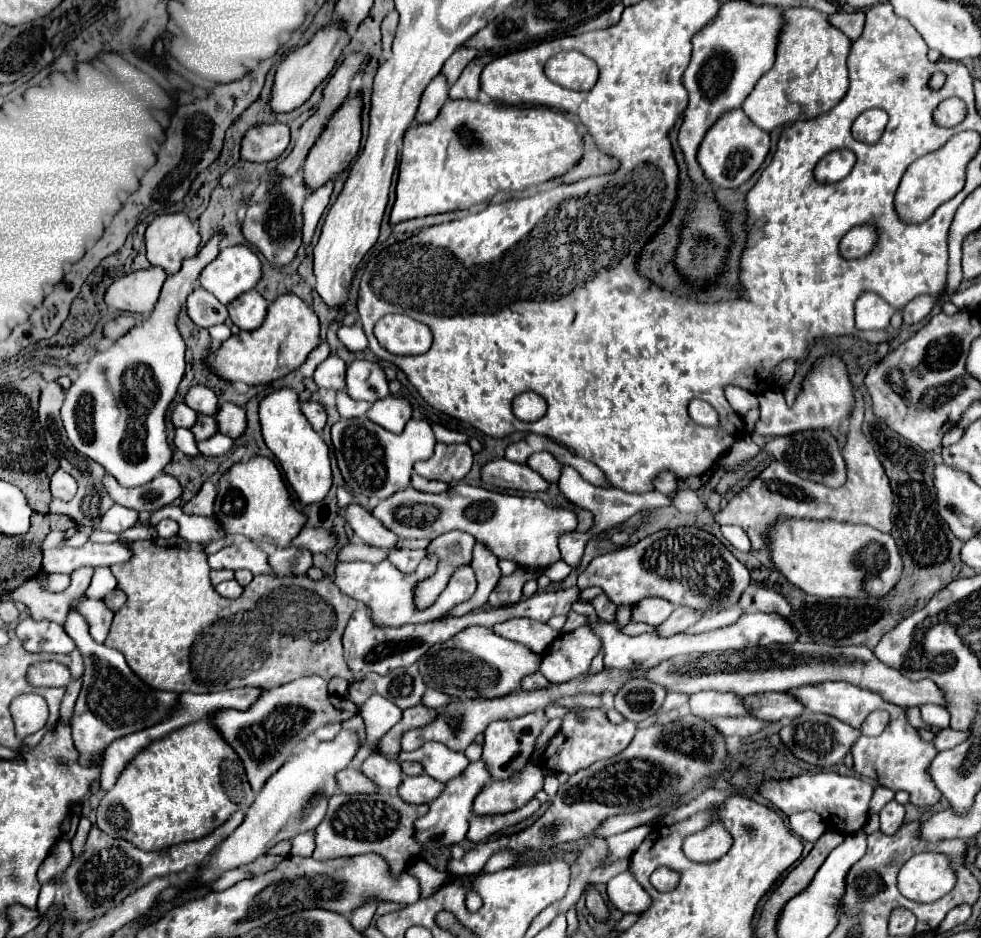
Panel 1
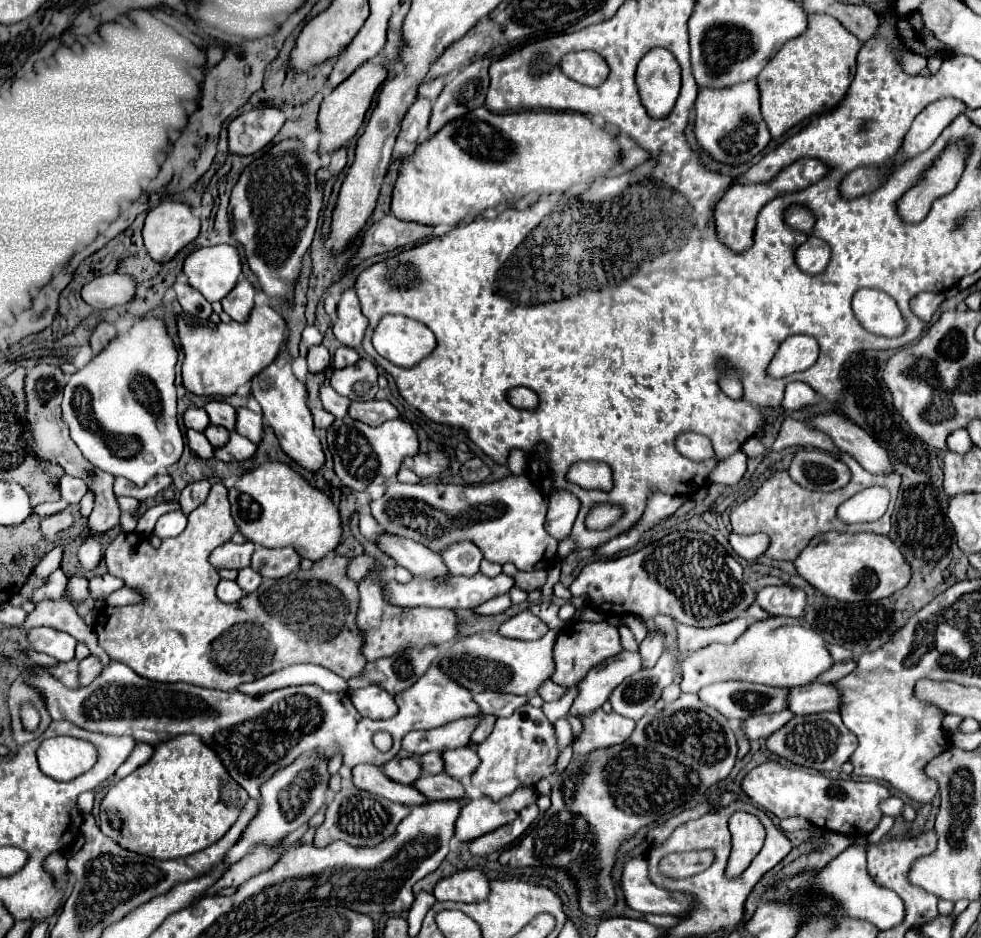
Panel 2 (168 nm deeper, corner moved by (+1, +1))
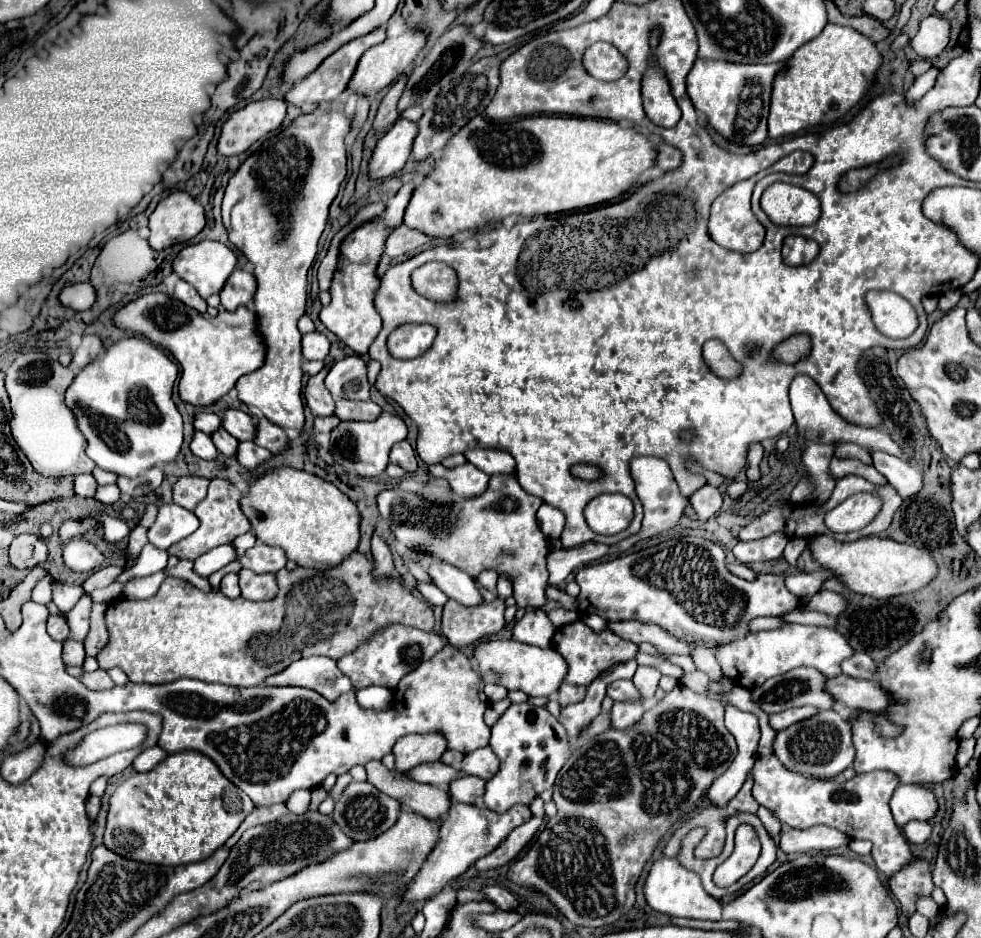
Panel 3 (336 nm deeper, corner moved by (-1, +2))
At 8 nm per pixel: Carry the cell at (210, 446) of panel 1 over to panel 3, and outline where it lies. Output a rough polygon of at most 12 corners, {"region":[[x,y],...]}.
{"region":[[251,440],[239,442],[237,460],[255,468],[273,454]]}

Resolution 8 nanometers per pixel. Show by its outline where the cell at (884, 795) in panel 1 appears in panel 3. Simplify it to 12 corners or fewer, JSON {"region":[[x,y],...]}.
{"region":[[897,786],[889,806],[897,826],[937,812],[931,790]]}

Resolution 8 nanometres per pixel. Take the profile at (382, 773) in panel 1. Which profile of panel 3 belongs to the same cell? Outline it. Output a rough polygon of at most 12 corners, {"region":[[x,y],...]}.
{"region":[[429,762],[405,772],[415,782],[447,786],[457,776],[453,766]]}

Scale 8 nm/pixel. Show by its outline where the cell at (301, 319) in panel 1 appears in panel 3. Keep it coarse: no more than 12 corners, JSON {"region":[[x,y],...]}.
{"region":[[145,294],[115,324],[177,358],[179,396],[223,398],[267,354],[245,306],[211,318]]}

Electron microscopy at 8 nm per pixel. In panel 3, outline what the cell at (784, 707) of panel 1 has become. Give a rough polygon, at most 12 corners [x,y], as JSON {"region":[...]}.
{"region":[[829,678],[825,692],[853,710],[883,710],[889,696],[873,680]]}

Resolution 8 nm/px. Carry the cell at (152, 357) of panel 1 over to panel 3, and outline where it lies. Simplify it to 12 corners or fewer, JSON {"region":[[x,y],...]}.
{"region":[[145,336],[65,392],[87,456],[137,478],[183,444],[177,364]]}

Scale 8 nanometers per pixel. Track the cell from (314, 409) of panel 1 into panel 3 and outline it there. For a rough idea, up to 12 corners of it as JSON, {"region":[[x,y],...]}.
{"region":[[317,416],[315,432],[331,432],[339,424],[337,416]]}

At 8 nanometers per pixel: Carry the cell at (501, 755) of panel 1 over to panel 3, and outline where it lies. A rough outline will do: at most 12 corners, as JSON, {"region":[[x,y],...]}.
{"region":[[533,704],[491,728],[499,770],[483,804],[505,812],[551,788],[567,730]]}

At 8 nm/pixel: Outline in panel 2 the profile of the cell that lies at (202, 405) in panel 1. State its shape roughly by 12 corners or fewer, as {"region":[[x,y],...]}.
{"region":[[209,401],[205,411],[213,425],[235,429],[235,407]]}

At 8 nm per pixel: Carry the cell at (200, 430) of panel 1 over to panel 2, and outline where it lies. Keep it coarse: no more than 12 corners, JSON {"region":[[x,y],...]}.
{"region":[[209,425],[203,433],[215,449],[229,439],[225,427]]}

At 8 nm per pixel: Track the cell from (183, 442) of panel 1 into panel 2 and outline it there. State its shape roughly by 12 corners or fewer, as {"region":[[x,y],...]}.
{"region":[[189,429],[187,441],[195,455],[213,459],[211,443],[203,433]]}

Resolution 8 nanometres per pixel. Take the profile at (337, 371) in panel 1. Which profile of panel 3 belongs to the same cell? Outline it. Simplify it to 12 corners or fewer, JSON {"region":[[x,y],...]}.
{"region":[[319,332],[305,334],[303,358],[325,360],[329,340]]}

